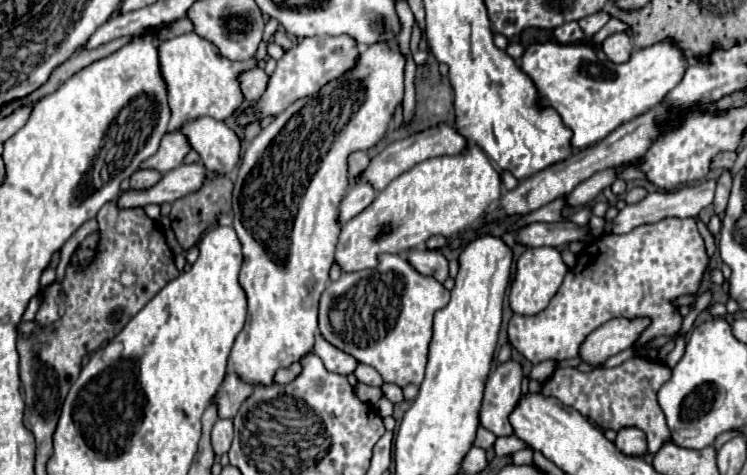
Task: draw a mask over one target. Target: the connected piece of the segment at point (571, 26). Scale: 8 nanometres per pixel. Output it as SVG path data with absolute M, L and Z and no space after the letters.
M566 22L564 26L554 30L554 36L560 44L574 44L574 42L584 40L584 32L582 28L578 28L578 22Z

